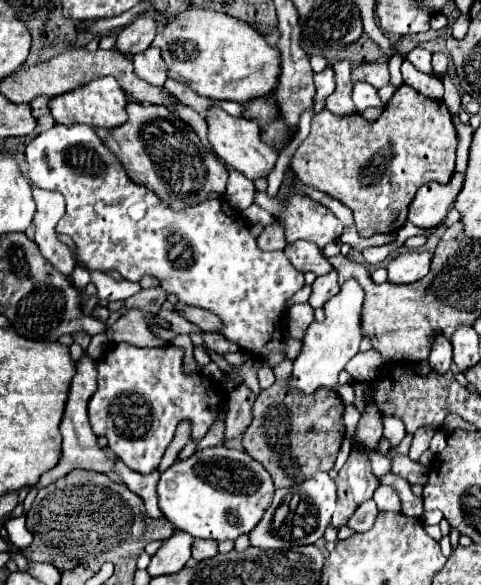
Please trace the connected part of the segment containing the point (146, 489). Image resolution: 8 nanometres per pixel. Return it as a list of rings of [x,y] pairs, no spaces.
[[[117,460],[117,474],[123,478],[125,486],[135,492],[137,496],[143,498],[147,512],[151,518],[159,518],[161,510],[157,506],[157,482],[159,482],[159,472],[153,470],[151,474],[137,474],[129,470],[121,460]]]

